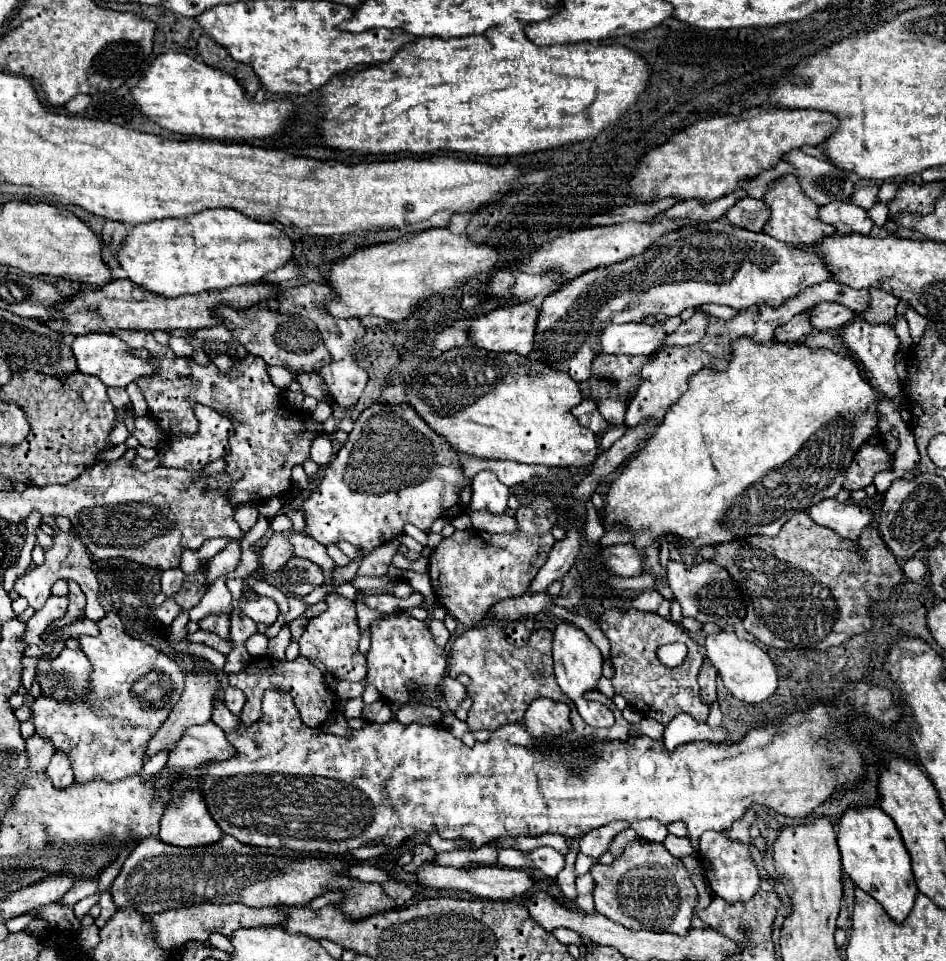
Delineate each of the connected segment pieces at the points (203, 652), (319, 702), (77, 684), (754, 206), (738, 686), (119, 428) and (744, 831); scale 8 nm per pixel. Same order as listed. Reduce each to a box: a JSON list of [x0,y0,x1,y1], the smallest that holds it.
[[173,640,227,670],[229,656,337,728],[37,648,91,696],[725,198,767,232],[705,630,777,704],[109,420,129,446],[723,810,755,842]]

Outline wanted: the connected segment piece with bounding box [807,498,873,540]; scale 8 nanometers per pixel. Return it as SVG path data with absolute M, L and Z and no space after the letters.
M833 498L813 504L807 510L807 514L813 522L827 526L827 528L835 528L839 536L849 538L849 540L855 540L859 532L873 520L867 508L861 508L855 504L839 504Z

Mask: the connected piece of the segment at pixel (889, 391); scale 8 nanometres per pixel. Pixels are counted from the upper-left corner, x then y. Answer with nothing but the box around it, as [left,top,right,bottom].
[841,322,901,398]

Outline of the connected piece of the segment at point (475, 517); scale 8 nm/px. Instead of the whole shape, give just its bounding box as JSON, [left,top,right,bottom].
[467,510,515,534]

